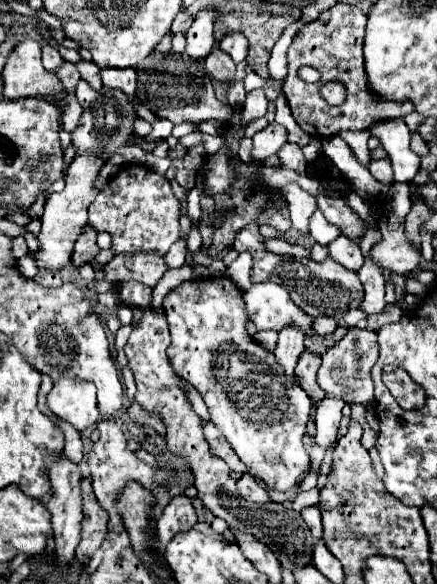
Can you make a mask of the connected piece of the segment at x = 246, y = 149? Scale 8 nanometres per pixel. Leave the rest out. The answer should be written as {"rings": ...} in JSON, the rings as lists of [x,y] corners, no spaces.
{"rings":[[[244,137],[244,139],[240,141],[240,153],[238,153],[238,157],[242,159],[242,163],[256,163],[256,161],[252,159],[252,139]]]}

